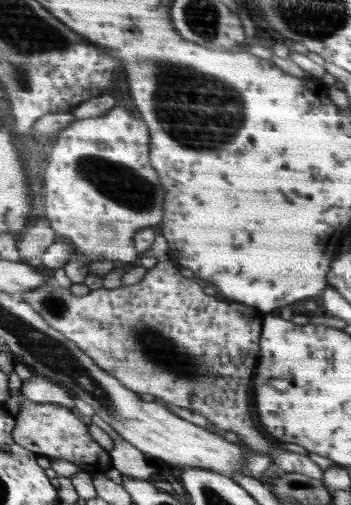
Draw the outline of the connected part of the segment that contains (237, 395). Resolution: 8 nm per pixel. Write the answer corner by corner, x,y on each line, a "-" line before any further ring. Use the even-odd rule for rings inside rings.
160,262
148,271
141,283
132,286
114,290
104,287
80,297
74,295
70,288
48,284
27,291
23,296
48,323
75,340
100,367
116,375
132,390
150,393
163,403
188,408
209,418
224,432
235,432
239,436
239,443
246,446
248,451
272,454
272,463
280,468
280,472
300,473
324,482
324,470
318,464
314,464
308,456
282,450
278,442
266,438
264,432
258,430
258,422
252,418
254,412
248,392
252,388
254,354
256,360
260,358
258,340
262,330
262,314
256,308
222,300
216,304
214,296
204,294
204,290
192,278
186,278
172,262

